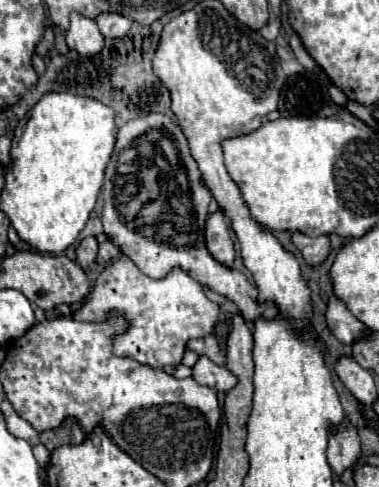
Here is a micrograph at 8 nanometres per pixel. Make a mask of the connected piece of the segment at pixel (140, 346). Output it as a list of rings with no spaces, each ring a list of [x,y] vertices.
[[[120,256],[96,280],[86,302],[74,312],[74,320],[102,322],[110,310],[124,314],[130,320],[128,332],[116,336],[116,356],[132,358],[150,368],[174,374],[182,362],[186,344],[196,338],[214,334],[220,306],[206,298],[204,288],[184,270],[176,268],[162,280],[152,280],[128,258]]]

